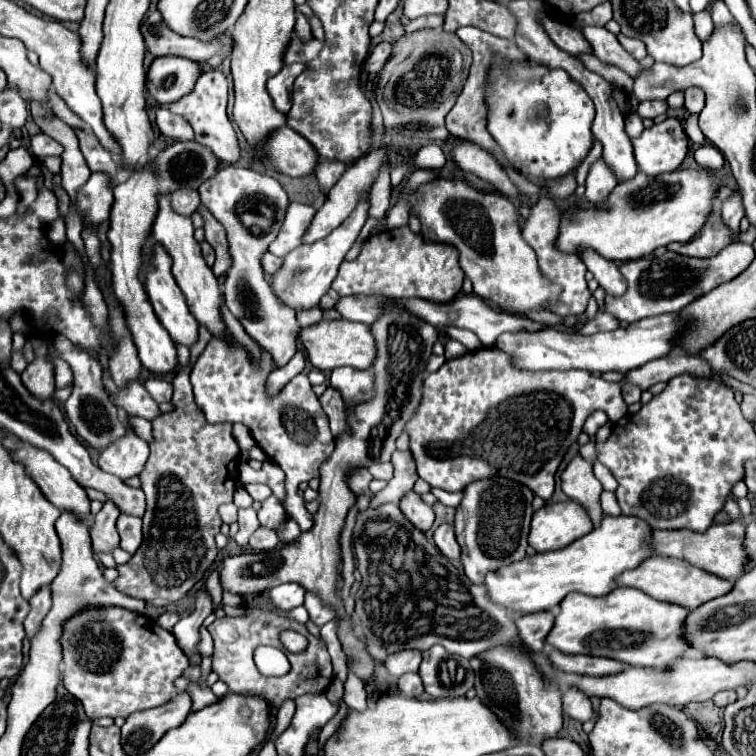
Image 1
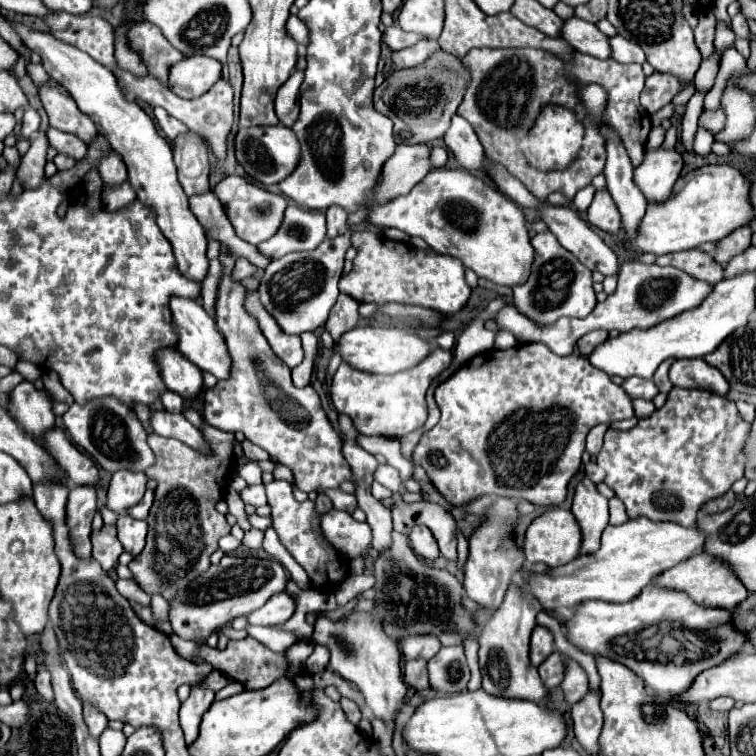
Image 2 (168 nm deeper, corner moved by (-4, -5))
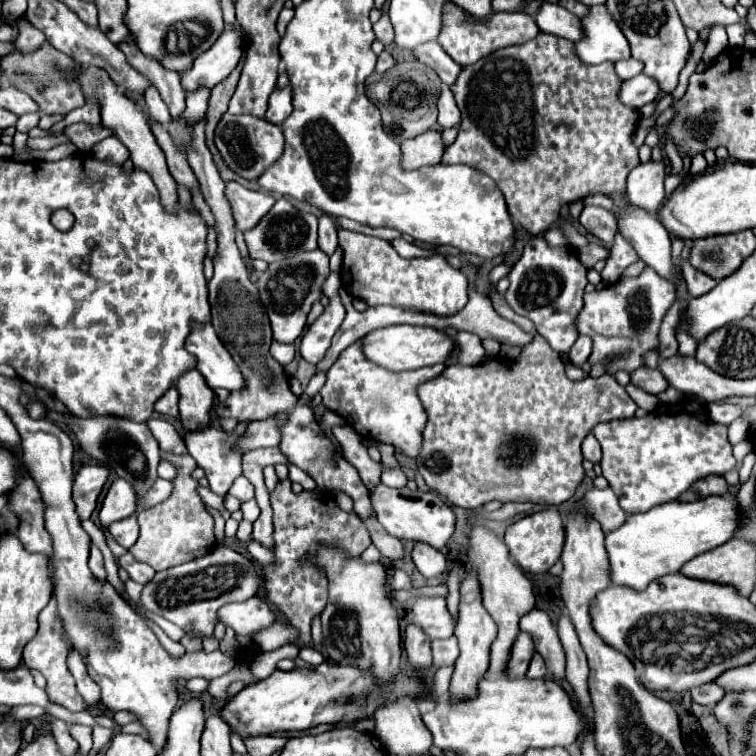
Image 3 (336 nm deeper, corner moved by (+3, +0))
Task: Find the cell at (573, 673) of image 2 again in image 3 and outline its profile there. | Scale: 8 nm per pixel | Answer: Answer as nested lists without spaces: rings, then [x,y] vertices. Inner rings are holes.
[[[533,608],[529,614],[521,618],[519,630],[527,632],[533,638],[535,650],[545,658],[545,664],[549,672],[553,674],[553,678],[563,680],[565,678],[565,652],[547,612]]]

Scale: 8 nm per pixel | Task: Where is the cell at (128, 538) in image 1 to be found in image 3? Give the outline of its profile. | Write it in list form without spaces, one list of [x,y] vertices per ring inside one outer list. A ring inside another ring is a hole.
[[[129,516],[129,518],[121,520],[121,522],[115,522],[113,526],[109,526],[109,532],[111,532],[111,536],[113,536],[113,540],[117,544],[121,544],[123,548],[131,548],[139,538],[137,518]]]

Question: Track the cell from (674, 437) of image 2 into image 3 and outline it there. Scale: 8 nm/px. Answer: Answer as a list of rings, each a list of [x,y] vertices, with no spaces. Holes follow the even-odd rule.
[[[681,400],[679,404],[661,404],[659,410],[643,416],[643,418],[623,418],[597,424],[593,428],[595,438],[601,444],[603,458],[601,470],[609,480],[611,490],[619,498],[619,506],[627,512],[643,512],[663,502],[673,502],[679,494],[683,494],[695,480],[701,480],[709,474],[725,474],[735,468],[735,458],[731,454],[731,444],[727,440],[727,426],[713,422],[705,414],[705,406],[699,402]]]

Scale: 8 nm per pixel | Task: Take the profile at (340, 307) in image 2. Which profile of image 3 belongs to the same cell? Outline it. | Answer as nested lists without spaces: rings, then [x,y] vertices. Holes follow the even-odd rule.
[[[323,372],[315,374],[315,376],[309,380],[309,384],[307,384],[307,388],[305,388],[305,394],[299,398],[299,402],[301,402],[301,404],[307,404],[307,402],[321,390],[323,384],[325,384],[325,374],[323,374]]]

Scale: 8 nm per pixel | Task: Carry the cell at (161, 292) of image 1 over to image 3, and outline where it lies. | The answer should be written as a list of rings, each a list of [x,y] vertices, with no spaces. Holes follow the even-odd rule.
[[[211,324],[193,326],[191,336],[187,338],[187,350],[197,356],[197,370],[203,374],[211,390],[225,388],[235,392],[245,388],[245,378],[239,366],[217,338]]]

